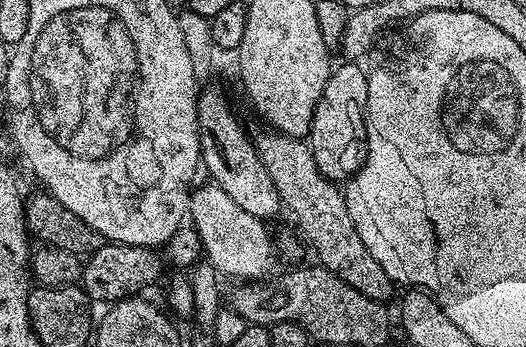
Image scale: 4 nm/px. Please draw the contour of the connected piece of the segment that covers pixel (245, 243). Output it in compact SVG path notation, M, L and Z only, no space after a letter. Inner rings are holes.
M212 183L200 188L197 186L190 194L187 212L193 230L198 233L199 244L207 262L219 274L236 277L238 281L260 281L275 270L276 247L266 229L267 224L245 212L224 189Z

